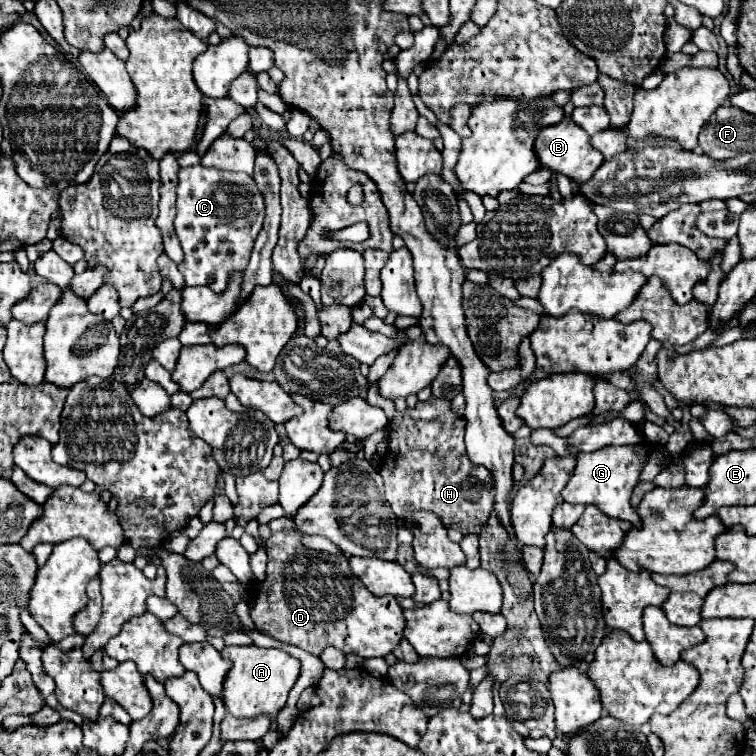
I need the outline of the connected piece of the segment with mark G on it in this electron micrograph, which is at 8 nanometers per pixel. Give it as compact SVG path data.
M603 447L601 451L581 453L577 455L575 477L571 477L563 489L563 499L567 503L595 503L609 517L617 517L633 523L635 527L641 527L641 519L631 507L629 497L639 481L643 465L645 463L641 463L641 451L637 453L635 447Z

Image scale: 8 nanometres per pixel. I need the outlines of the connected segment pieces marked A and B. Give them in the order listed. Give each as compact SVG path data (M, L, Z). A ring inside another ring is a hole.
M257 645L225 647L221 655L233 661L229 675L225 677L225 687L221 695L227 713L237 717L253 717L259 713L277 715L277 711L287 703L289 691L299 677L299 661L281 649L263 649Z
M571 117L563 119L561 123L557 125L551 125L551 127L545 127L537 139L535 139L535 155L541 163L541 167L549 169L551 173L557 173L557 175L565 175L569 177L573 183L587 183L593 173L597 171L597 167L601 167L603 163L603 155L591 147L589 143L589 135L577 127Z

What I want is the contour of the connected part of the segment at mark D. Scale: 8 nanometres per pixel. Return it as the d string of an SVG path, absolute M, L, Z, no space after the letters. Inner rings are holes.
M297 529L277 531L267 539L267 577L251 585L251 605L249 613L255 627L279 641L297 645L311 655L321 655L325 647L335 647L343 653L355 653L361 657L383 657L391 653L403 637L403 609L395 597L375 597L363 587L363 583L351 575L347 557L333 557L323 551L309 549L301 543L301 533Z

